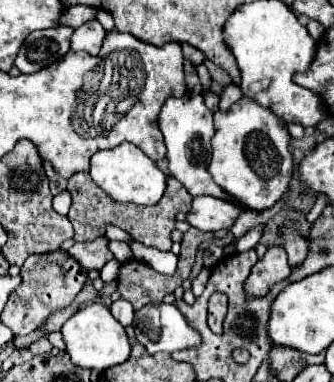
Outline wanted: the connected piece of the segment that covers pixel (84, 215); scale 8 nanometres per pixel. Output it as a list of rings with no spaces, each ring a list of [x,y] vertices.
[[[75,173],[69,179],[67,191],[71,193],[71,209],[69,209],[69,221],[73,223],[75,235],[73,241],[93,241],[97,237],[103,235],[105,225],[111,223],[119,229],[123,229],[125,233],[129,233],[135,241],[147,245],[147,247],[155,247],[159,251],[169,251],[171,249],[171,231],[175,229],[175,215],[177,213],[187,213],[191,207],[191,195],[185,191],[185,187],[169,177],[167,179],[167,189],[163,199],[153,205],[153,207],[139,207],[139,205],[131,205],[131,203],[117,203],[115,199],[109,199],[91,179],[89,173]]]

